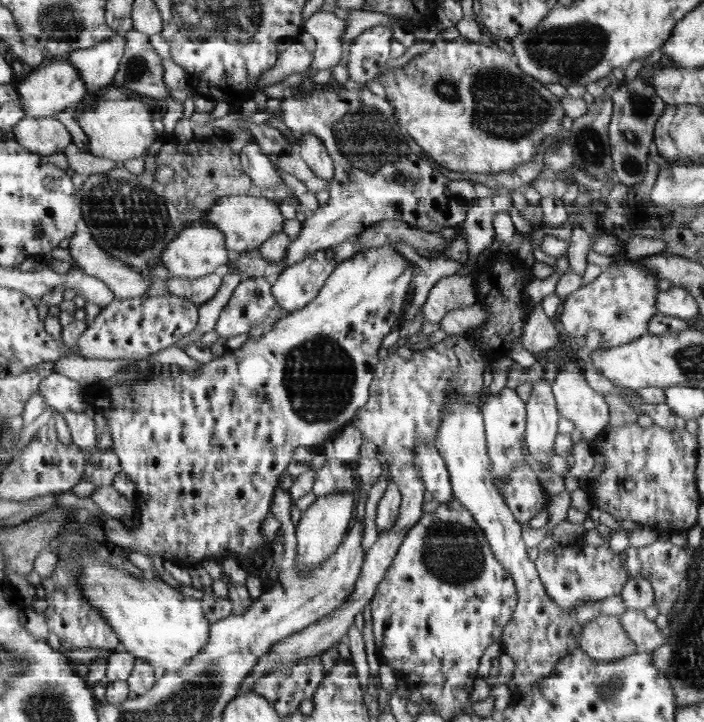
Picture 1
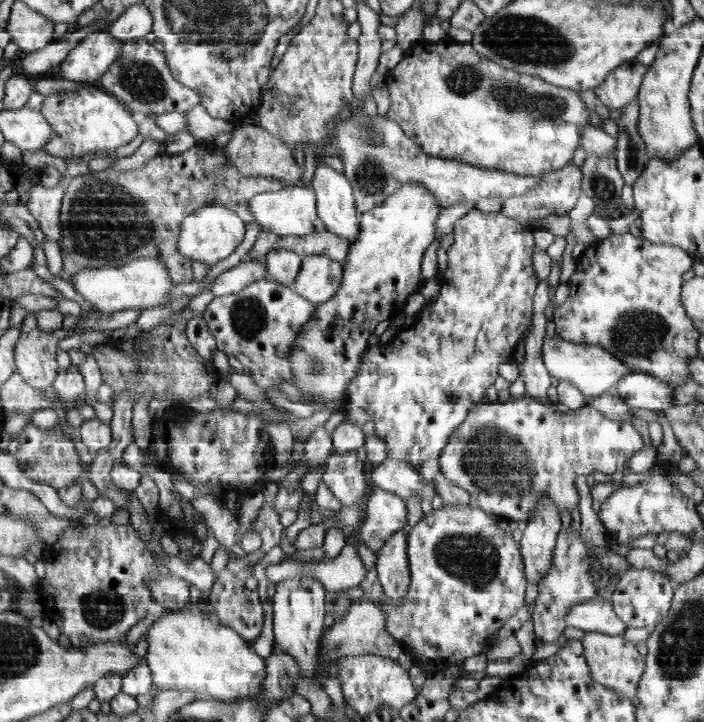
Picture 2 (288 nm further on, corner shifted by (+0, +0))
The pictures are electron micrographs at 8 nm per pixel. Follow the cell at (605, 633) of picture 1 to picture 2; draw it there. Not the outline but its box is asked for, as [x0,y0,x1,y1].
[581,632,647,704]

